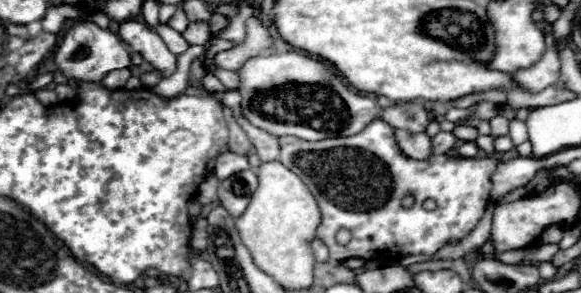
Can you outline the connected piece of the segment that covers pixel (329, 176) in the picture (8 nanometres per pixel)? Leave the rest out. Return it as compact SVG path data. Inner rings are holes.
M375 119L361 133L351 137L333 137L313 143L303 141L299 137L279 137L279 147L279 161L303 179L321 209L321 225L317 227L317 237L329 247L329 257L333 261L345 261L349 257L377 257L383 263L391 263L405 255L435 255L447 243L461 241L473 231L477 221L483 217L491 191L489 177L495 171L495 165L499 163L493 157L465 159L453 155L431 155L429 159L415 161L399 149L395 141L395 129L391 129L391 125L381 119ZM407 193L413 193L415 197L415 205L411 209L401 207L401 199ZM425 199L437 201L437 209L423 209ZM339 229L351 231L351 241L347 245L339 245L335 241Z

